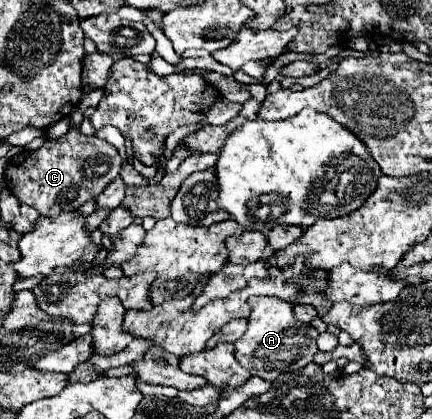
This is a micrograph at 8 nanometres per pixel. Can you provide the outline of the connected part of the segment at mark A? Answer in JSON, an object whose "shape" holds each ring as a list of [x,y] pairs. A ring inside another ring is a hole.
{"shape":[[[253,297],[247,323],[249,325],[245,335],[235,341],[235,359],[251,375],[257,375],[265,381],[273,381],[281,373],[305,367],[317,353],[315,341],[319,333],[311,325],[295,319],[291,303],[285,303],[277,297]]]}

